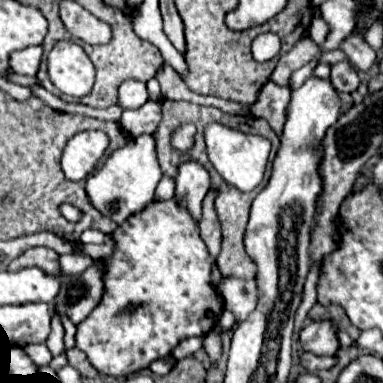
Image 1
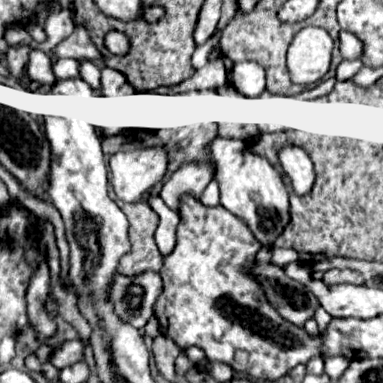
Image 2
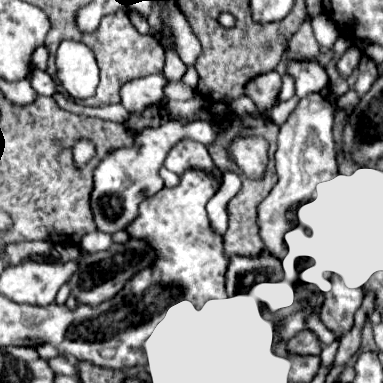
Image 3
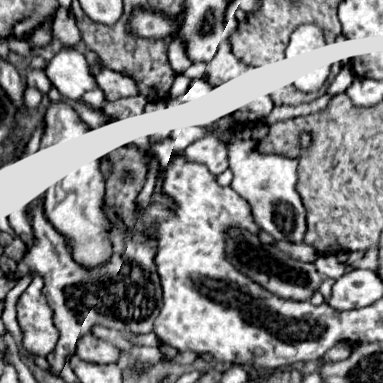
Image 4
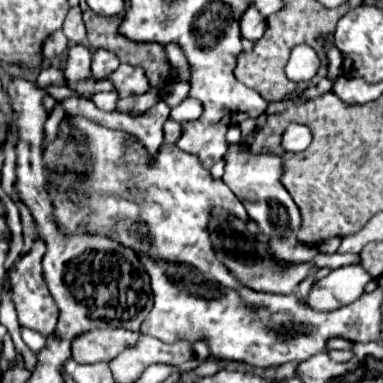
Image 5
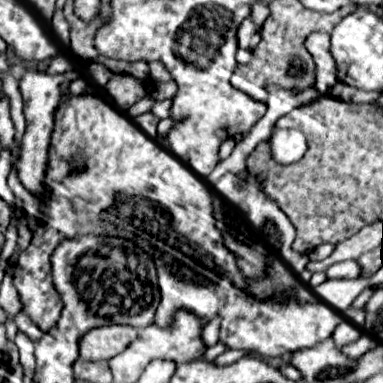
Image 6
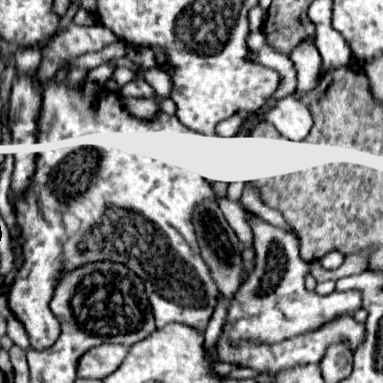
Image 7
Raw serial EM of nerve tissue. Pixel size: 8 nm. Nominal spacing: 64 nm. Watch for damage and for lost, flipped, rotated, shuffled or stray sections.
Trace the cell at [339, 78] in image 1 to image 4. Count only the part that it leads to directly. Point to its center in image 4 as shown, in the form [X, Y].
[17, 45]

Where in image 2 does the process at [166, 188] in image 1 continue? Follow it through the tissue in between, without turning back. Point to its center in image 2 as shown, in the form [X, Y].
[211, 196]

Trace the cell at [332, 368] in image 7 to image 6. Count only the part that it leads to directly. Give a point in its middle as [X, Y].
[345, 334]

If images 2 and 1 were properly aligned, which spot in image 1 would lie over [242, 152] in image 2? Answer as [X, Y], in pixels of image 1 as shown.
[139, 144]

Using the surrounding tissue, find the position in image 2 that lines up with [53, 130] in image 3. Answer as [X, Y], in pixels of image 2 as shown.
[326, 146]

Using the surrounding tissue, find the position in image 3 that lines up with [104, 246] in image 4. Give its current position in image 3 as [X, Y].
[277, 225]

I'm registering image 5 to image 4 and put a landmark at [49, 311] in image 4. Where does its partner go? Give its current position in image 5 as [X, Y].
[49, 288]

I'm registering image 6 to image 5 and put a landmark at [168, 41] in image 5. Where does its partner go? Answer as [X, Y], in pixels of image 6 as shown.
[159, 52]

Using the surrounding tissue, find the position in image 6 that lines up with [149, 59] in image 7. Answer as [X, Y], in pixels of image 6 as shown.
[140, 82]

